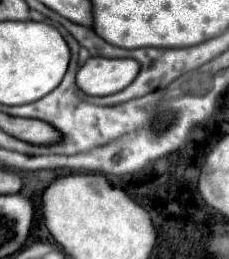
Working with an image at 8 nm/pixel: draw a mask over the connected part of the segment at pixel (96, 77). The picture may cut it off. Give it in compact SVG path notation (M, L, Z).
M91 57L77 71L77 87L87 95L113 95L125 89L139 73L135 59Z

